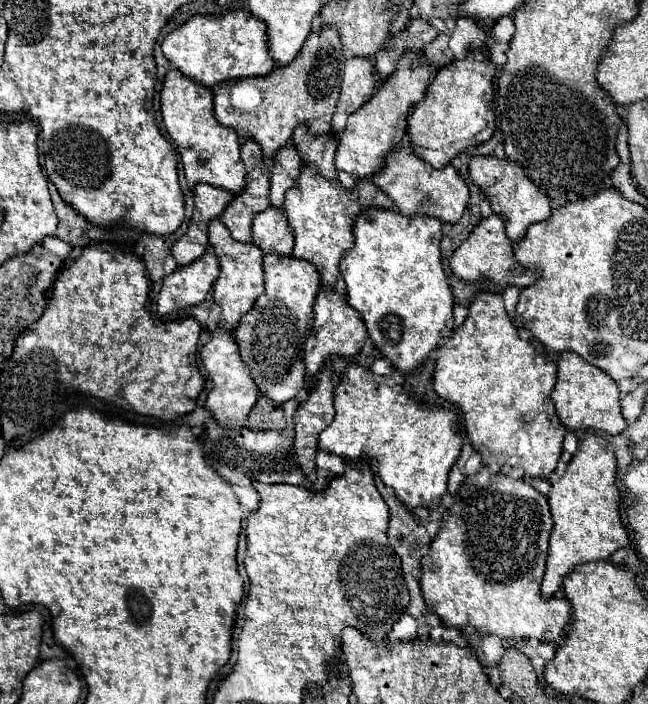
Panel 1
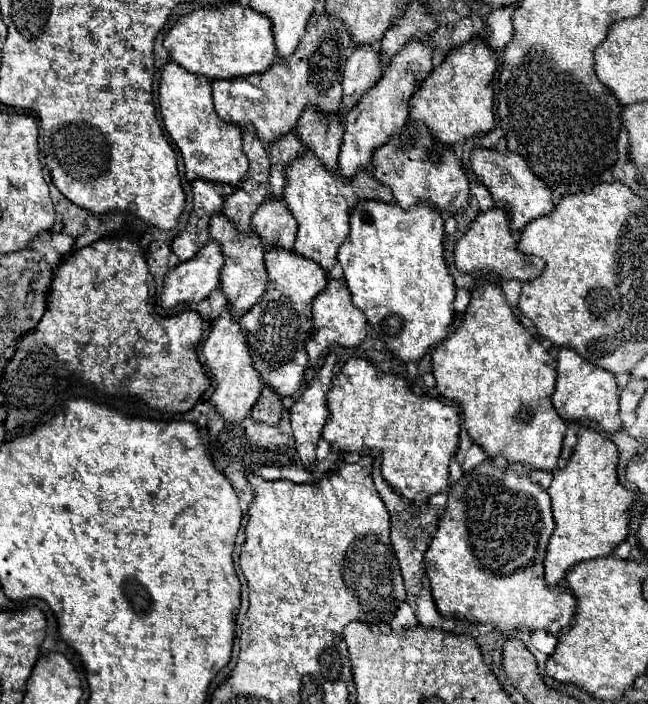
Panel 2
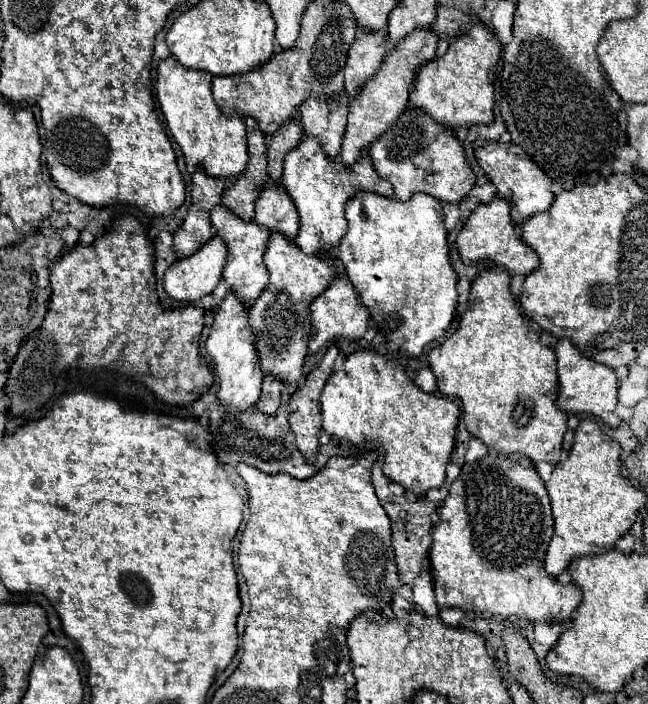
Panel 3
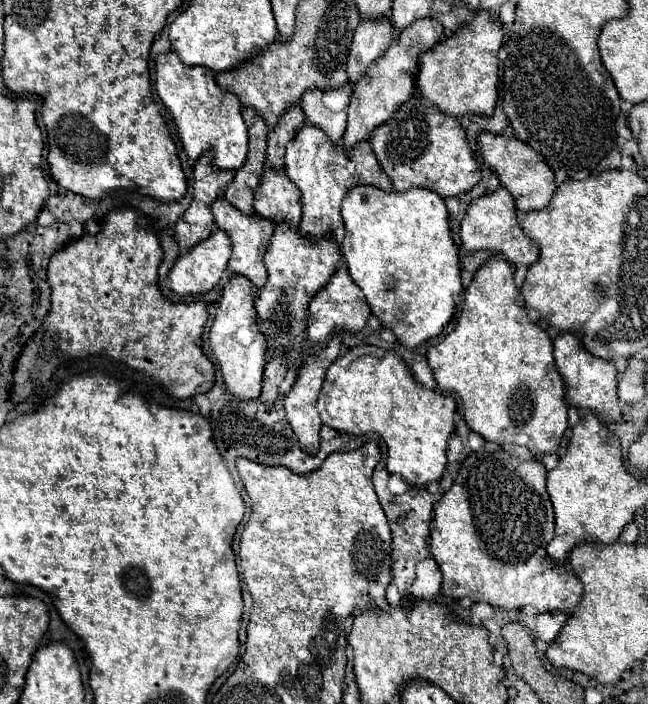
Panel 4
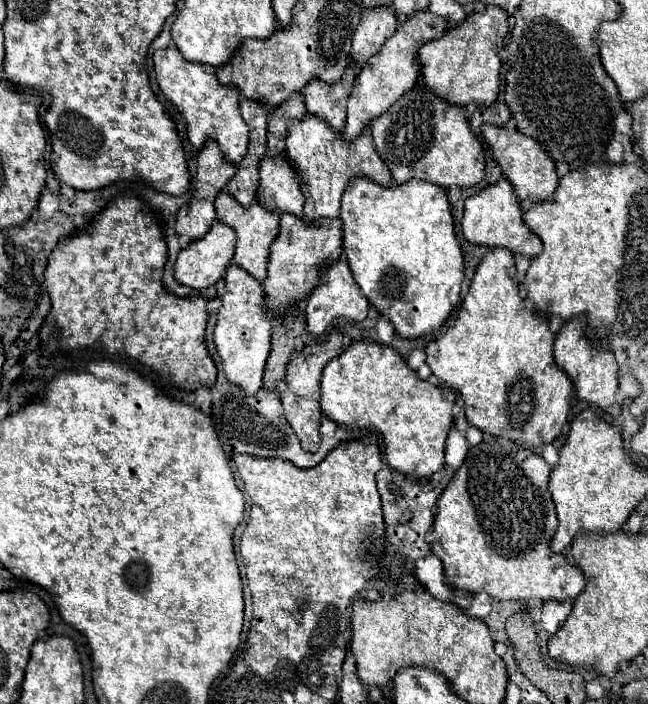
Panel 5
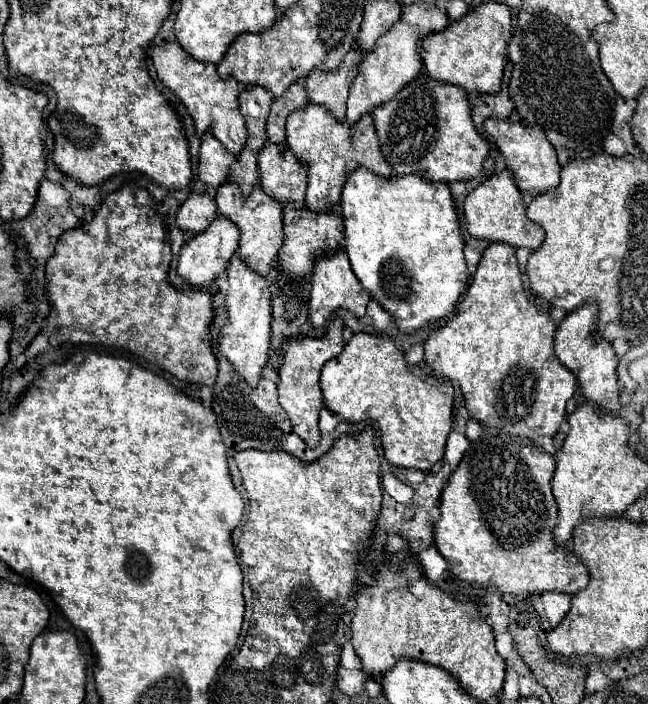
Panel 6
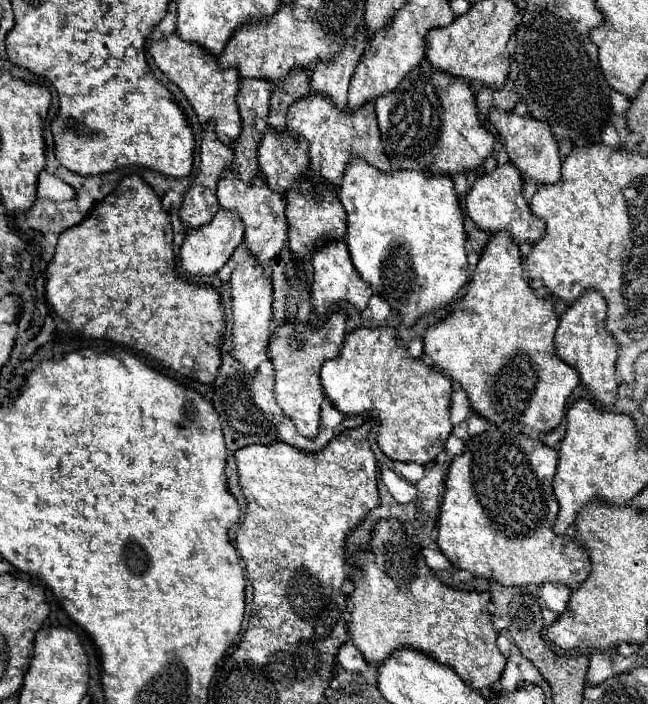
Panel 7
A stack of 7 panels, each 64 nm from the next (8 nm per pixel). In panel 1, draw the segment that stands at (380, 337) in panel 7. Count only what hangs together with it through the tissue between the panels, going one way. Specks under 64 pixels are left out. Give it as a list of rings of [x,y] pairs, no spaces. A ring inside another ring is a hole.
[[[350,364],[346,374],[342,376],[340,386],[334,396],[334,420],[320,434],[318,450],[326,454],[336,454],[350,462],[358,462],[360,458],[376,460],[378,474],[388,488],[394,488],[396,496],[408,510],[416,510],[418,506],[432,506],[446,494],[446,480],[450,468],[456,464],[462,452],[462,438],[458,432],[458,416],[444,408],[426,406],[406,396],[402,386],[392,376],[376,376],[362,366]]]

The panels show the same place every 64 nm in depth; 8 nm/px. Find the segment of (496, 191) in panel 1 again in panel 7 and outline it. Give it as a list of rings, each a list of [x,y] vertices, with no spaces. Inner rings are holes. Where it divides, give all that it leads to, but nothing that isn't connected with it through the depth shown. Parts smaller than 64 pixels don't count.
[[[492,108],[488,118],[490,118],[490,124],[496,128],[498,136],[502,138],[502,144],[506,146],[510,162],[520,170],[522,182],[534,182],[538,186],[544,186],[544,184],[556,184],[560,180],[558,144],[552,138],[550,126],[546,122],[536,122],[534,118],[518,116],[514,112],[498,112],[496,108]]]

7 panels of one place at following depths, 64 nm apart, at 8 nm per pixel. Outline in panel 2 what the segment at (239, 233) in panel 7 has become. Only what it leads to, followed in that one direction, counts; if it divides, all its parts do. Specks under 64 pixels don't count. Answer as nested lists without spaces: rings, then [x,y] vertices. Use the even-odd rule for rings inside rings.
[[[208,242],[200,254],[184,264],[178,264],[164,276],[162,308],[170,310],[178,304],[204,300],[220,284],[220,268],[224,258],[216,242]]]

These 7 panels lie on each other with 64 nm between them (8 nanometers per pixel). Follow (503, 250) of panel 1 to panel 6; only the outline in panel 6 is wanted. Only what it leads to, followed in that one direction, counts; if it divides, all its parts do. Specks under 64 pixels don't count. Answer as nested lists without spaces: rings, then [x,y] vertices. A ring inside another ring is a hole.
[[[502,170],[498,176],[492,176],[484,184],[476,186],[464,200],[464,216],[466,230],[472,238],[492,242],[504,242],[514,248],[530,248],[538,250],[544,240],[544,232],[540,226],[526,218],[526,206],[522,202],[522,194],[514,184],[514,178],[508,170]]]

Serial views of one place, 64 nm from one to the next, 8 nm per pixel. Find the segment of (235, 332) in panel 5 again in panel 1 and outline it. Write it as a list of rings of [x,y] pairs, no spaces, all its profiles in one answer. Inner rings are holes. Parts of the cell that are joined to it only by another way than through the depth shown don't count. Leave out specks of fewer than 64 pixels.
[[[216,328],[210,342],[204,344],[200,358],[202,358],[202,364],[208,372],[208,378],[212,380],[212,390],[206,398],[208,410],[212,412],[212,416],[216,418],[216,422],[222,428],[228,428],[228,430],[244,428],[244,422],[258,400],[258,390],[256,390],[256,384],[252,382],[252,378],[248,374],[248,368],[244,366],[240,354],[238,354],[238,346],[234,342],[232,332]]]

